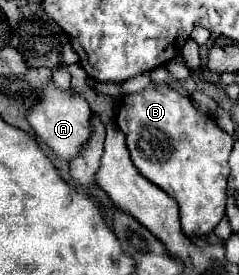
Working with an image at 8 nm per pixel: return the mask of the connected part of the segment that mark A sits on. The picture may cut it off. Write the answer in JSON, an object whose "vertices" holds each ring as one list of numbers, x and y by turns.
{"vertices":[[50,83,50,87,46,87,46,91,42,91,42,99,28,111,28,123,32,125,36,137,46,143,56,157,70,161,74,159,82,147,86,145,86,141,92,135,92,111,88,107,88,103,78,95,78,93,66,93,60,91,54,83]]}

